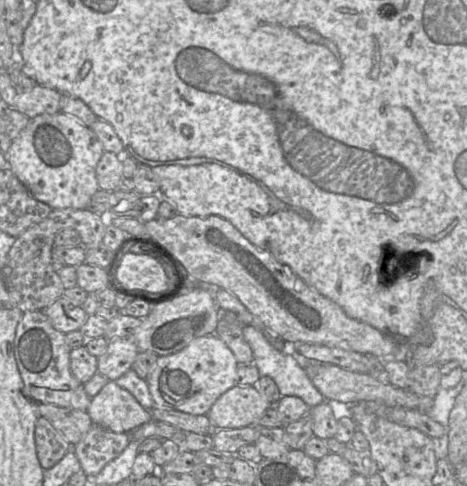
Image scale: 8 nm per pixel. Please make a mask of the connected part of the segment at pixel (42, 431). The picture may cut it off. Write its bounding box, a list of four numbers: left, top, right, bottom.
[34,417,72,470]

